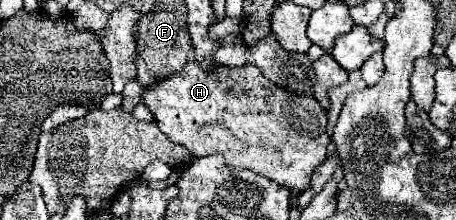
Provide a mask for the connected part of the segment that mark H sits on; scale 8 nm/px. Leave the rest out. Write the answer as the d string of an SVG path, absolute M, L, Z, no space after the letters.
M188 60L180 72L170 74L156 84L144 86L142 104L146 104L154 114L160 130L172 142L186 146L196 158L220 152L230 168L246 168L274 178L292 192L306 190L306 186L310 186L310 174L314 174L314 170L318 170L318 166L328 158L330 136L326 134L326 110L318 104L318 100L312 96L286 92L284 88L270 84L268 78L264 78L264 74L250 64L242 68L218 64L212 72L206 72L196 60Z

